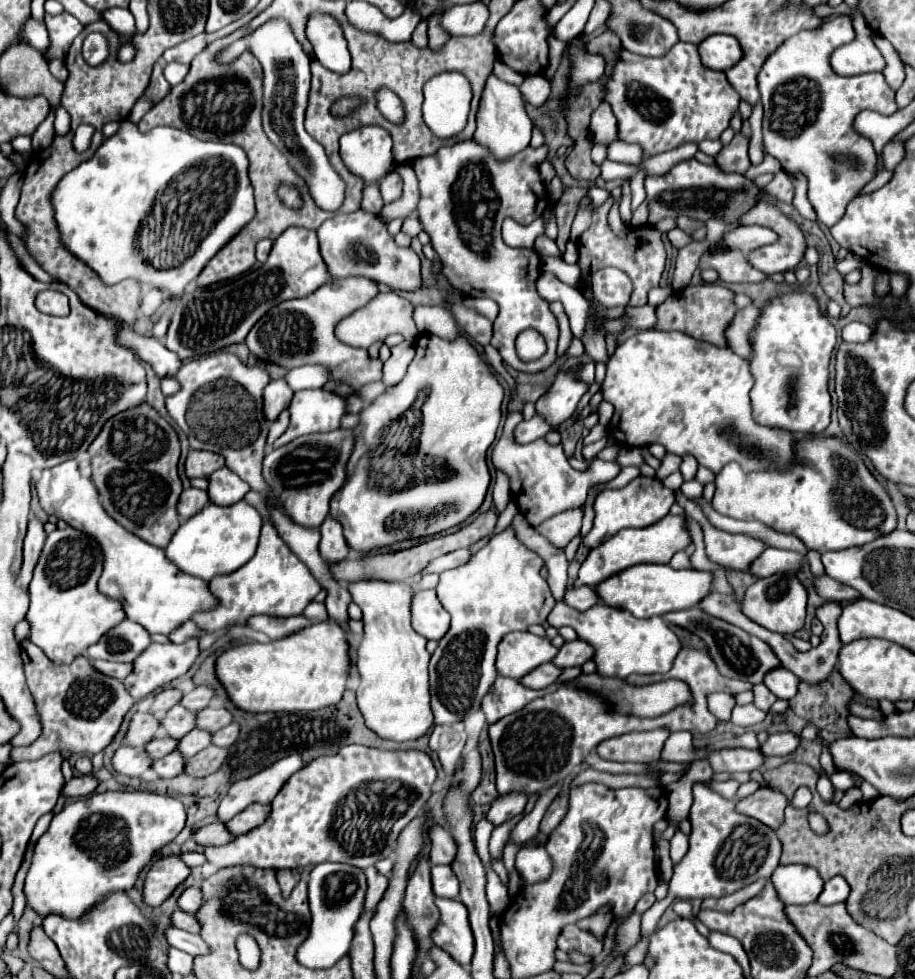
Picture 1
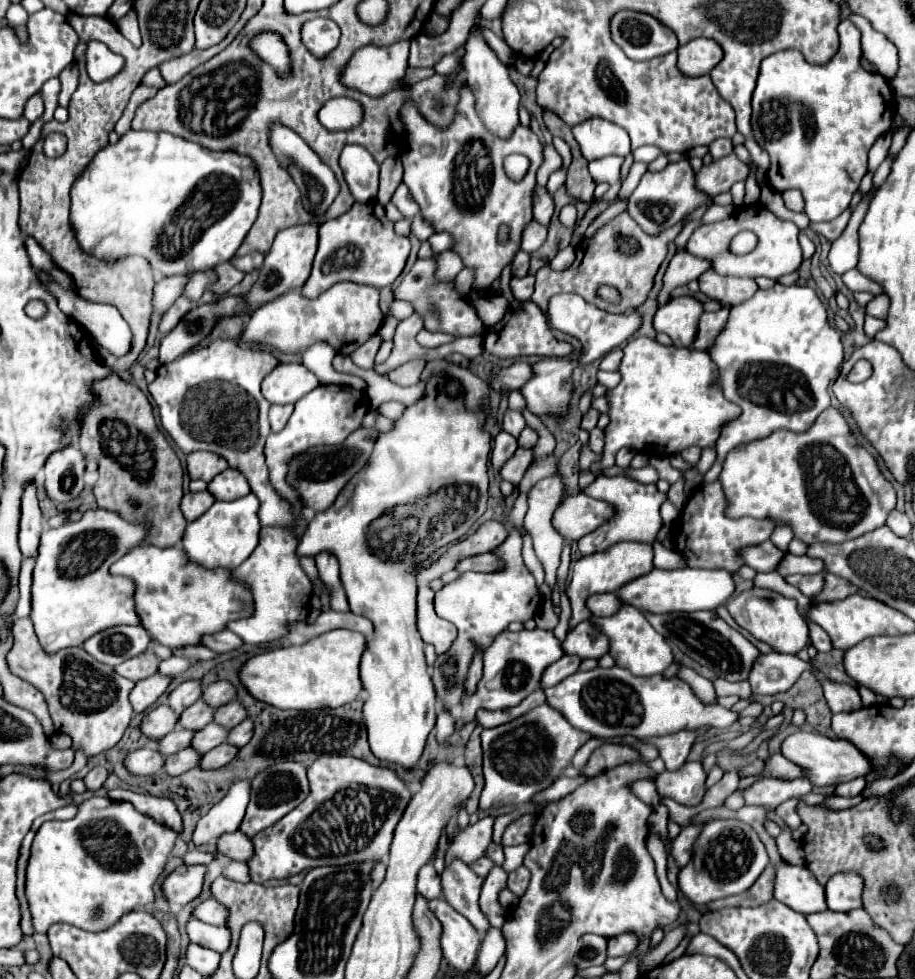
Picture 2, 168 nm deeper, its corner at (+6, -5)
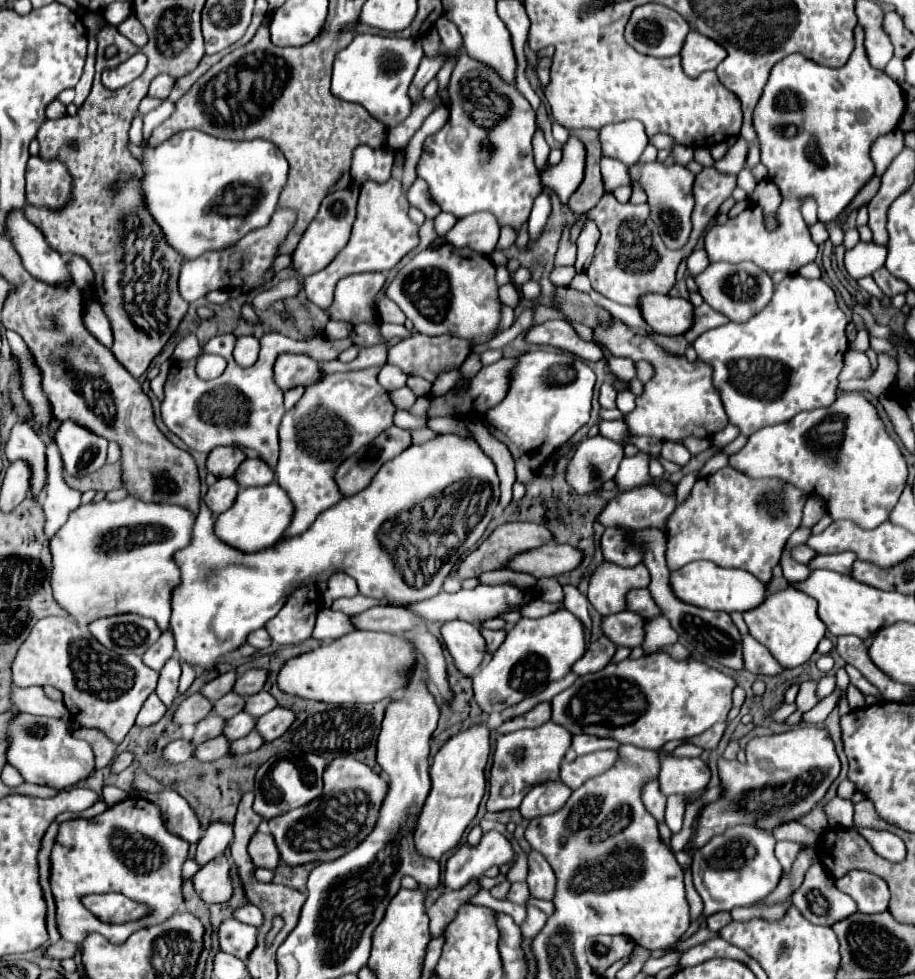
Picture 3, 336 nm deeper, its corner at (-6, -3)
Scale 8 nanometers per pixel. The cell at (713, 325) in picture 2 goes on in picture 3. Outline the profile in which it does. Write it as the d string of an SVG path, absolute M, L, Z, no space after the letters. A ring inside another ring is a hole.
M701 304L699 308L695 308L695 322L693 322L693 326L691 326L691 330L687 330L687 334L685 334L685 338L687 338L687 342L693 342L697 336L701 336L703 332L707 332L707 330L711 330L711 328L717 328L717 326L723 326L723 324L727 324L729 320L723 316L723 314L719 314L719 312L715 312L711 306L707 306L707 304Z

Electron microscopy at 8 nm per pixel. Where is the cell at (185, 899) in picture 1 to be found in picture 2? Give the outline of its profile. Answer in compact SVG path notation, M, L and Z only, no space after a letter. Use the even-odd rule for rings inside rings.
M209 898L209 900L205 900L205 902L201 902L199 906L193 908L193 916L203 920L203 922L209 922L209 924L221 924L221 926L225 926L227 910L219 902Z

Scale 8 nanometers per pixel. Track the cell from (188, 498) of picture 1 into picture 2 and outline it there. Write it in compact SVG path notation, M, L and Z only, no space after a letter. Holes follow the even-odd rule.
M207 490L205 492L189 492L181 500L181 512L187 522L193 522L203 512L207 512L213 502L215 502L215 498Z

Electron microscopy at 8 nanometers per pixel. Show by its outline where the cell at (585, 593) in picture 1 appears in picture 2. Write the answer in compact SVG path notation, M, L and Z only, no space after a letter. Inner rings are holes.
M595 594L587 598L587 608L595 616L611 616L613 612L617 612L619 606L621 602L617 600L617 594Z

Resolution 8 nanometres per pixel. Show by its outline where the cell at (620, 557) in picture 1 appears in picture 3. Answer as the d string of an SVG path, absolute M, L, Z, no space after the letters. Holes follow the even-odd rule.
M603 562L591 576L587 598L601 616L609 616L627 608L625 596L629 590L647 586L649 574L643 564L637 564L635 568L621 568L611 562Z

